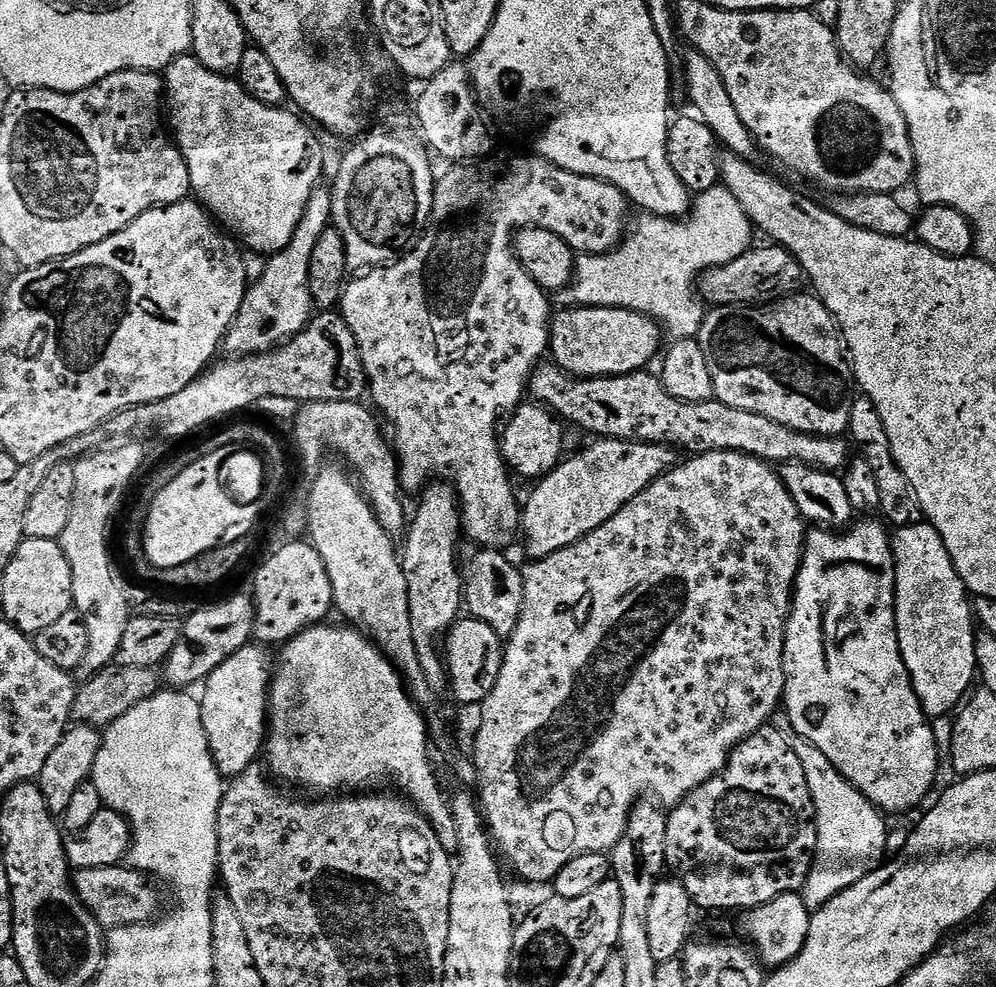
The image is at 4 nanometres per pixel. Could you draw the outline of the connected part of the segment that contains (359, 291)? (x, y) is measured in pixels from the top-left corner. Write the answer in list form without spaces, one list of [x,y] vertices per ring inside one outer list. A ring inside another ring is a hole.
[[[535,154],[528,156],[499,156],[493,155],[483,162],[473,163],[471,166],[452,166],[448,173],[439,177],[434,202],[432,203],[432,220],[425,233],[416,241],[414,247],[399,260],[383,267],[374,268],[357,275],[347,281],[344,295],[340,298],[338,311],[343,316],[346,326],[354,334],[358,342],[360,357],[364,363],[364,373],[368,375],[371,403],[384,411],[383,419],[392,423],[396,431],[396,444],[394,440],[394,452],[398,457],[400,469],[400,487],[405,493],[419,493],[433,478],[447,478],[454,485],[456,495],[460,497],[460,519],[462,532],[473,540],[473,545],[486,548],[499,549],[500,544],[508,540],[512,531],[519,529],[522,524],[522,508],[516,504],[516,496],[512,493],[512,480],[510,469],[500,455],[500,442],[498,429],[501,427],[502,418],[507,418],[520,407],[526,396],[528,382],[532,378],[532,369],[545,359],[550,348],[550,321],[554,315],[554,308],[548,305],[549,293],[526,274],[526,270],[520,265],[520,260],[514,251],[514,233],[517,228],[541,228],[550,230],[562,237],[572,247],[576,254],[595,254],[598,252],[611,252],[626,235],[629,227],[628,208],[630,201],[622,190],[618,190],[613,184],[607,184],[605,180],[590,178],[582,174],[574,174],[570,170],[562,170],[557,164],[542,159]]]

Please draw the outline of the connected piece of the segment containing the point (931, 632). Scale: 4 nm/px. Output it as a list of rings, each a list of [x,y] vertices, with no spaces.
[[[927,522],[902,526],[891,538],[896,563],[896,633],[912,688],[929,718],[955,713],[959,699],[969,695],[978,676],[973,601],[935,526]]]

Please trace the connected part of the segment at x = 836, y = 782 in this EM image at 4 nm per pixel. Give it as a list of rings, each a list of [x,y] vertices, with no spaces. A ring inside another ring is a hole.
[[[808,744],[806,750],[812,756],[801,755],[802,770],[806,770],[806,782],[810,786],[810,798],[816,807],[816,829],[818,846],[810,874],[806,878],[802,895],[809,912],[818,911],[830,898],[842,894],[854,882],[866,878],[879,868],[885,859],[886,840],[889,825],[884,825],[885,817],[880,809],[869,800],[832,765],[830,758],[818,750],[818,746]]]

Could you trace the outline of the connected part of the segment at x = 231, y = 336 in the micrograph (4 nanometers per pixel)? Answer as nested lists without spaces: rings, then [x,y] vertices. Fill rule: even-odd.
[[[324,186],[317,187],[306,206],[302,222],[298,222],[298,230],[294,230],[294,238],[290,238],[288,246],[267,261],[262,278],[258,278],[244,293],[244,301],[236,320],[228,328],[228,335],[224,338],[225,349],[229,348],[232,354],[269,352],[287,340],[293,340],[300,331],[308,327],[314,315],[308,281],[310,254],[314,254],[314,246],[317,245],[318,238],[322,238],[322,230],[330,226],[331,219],[331,191]]]

